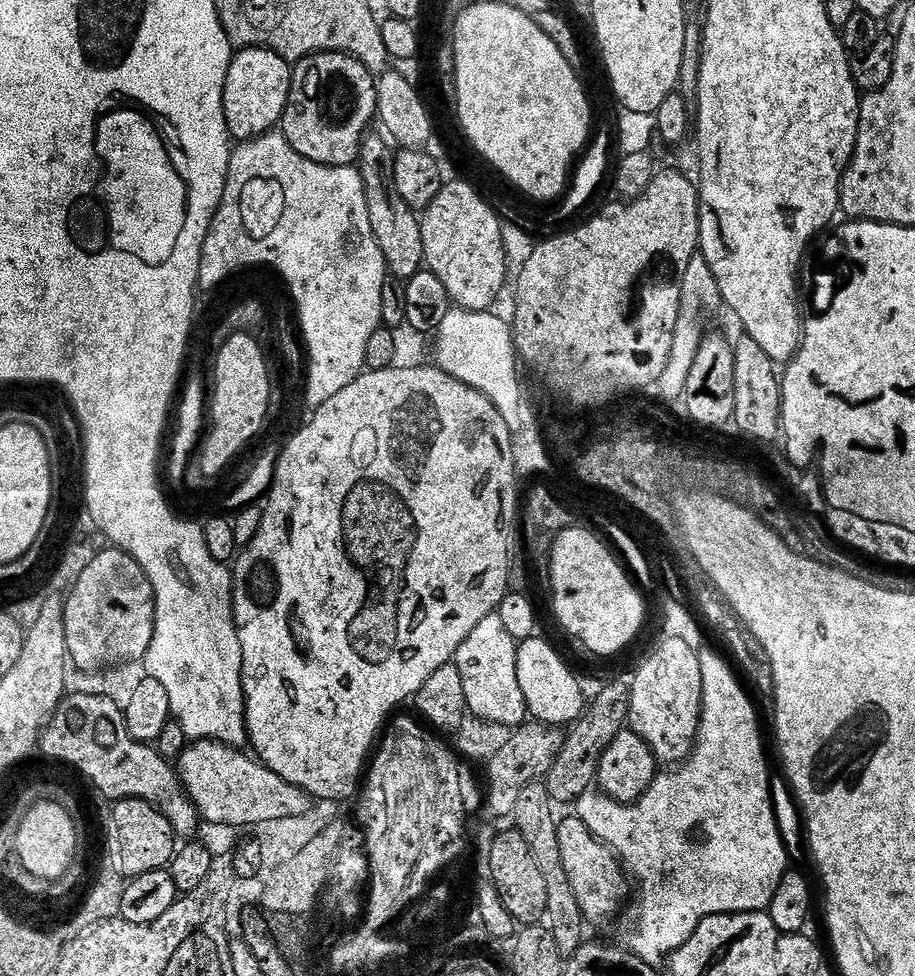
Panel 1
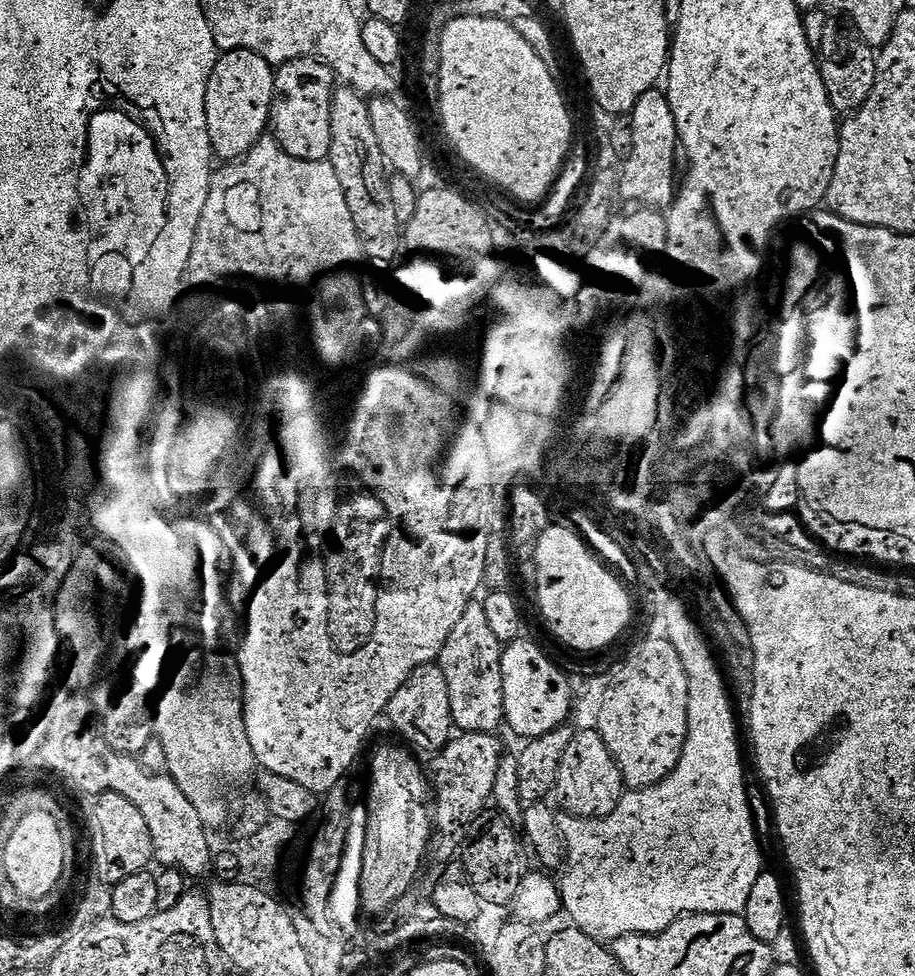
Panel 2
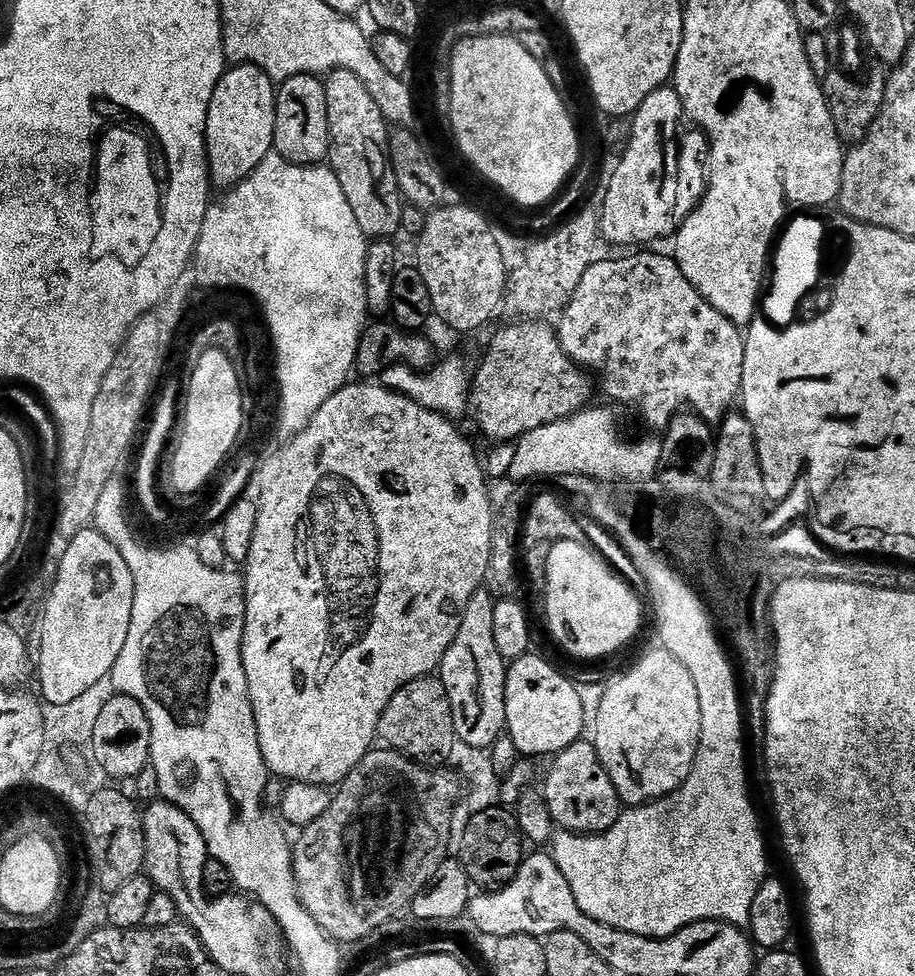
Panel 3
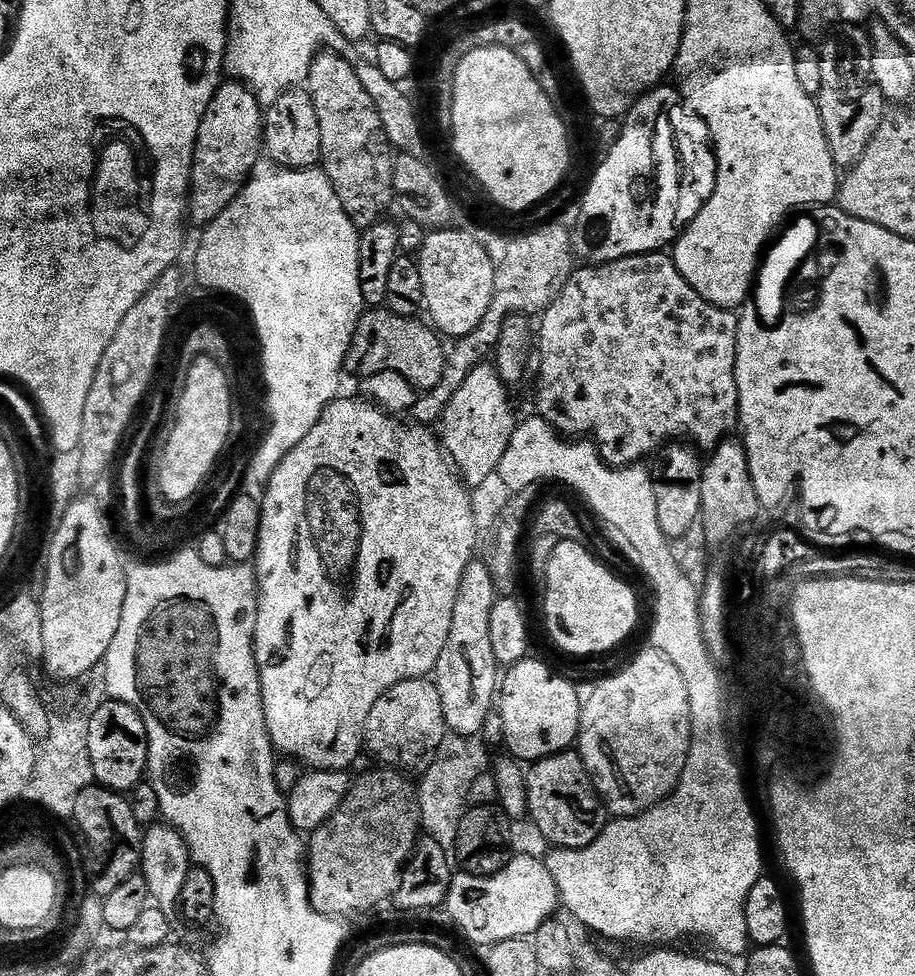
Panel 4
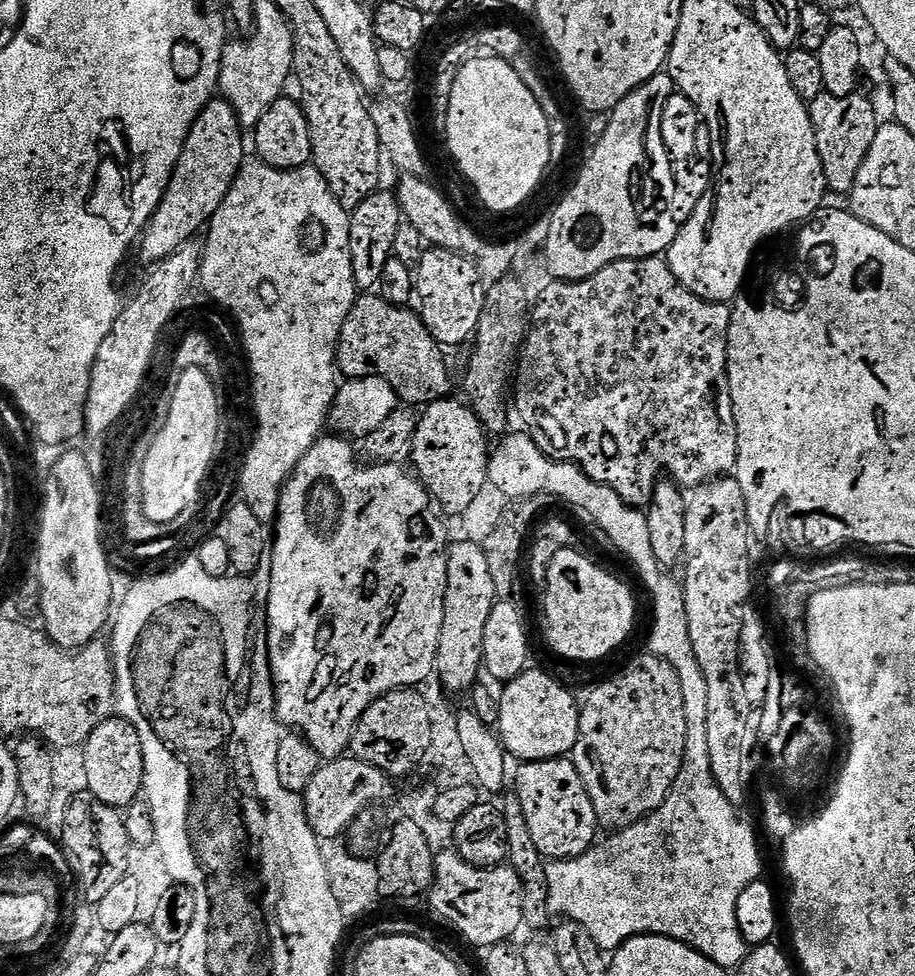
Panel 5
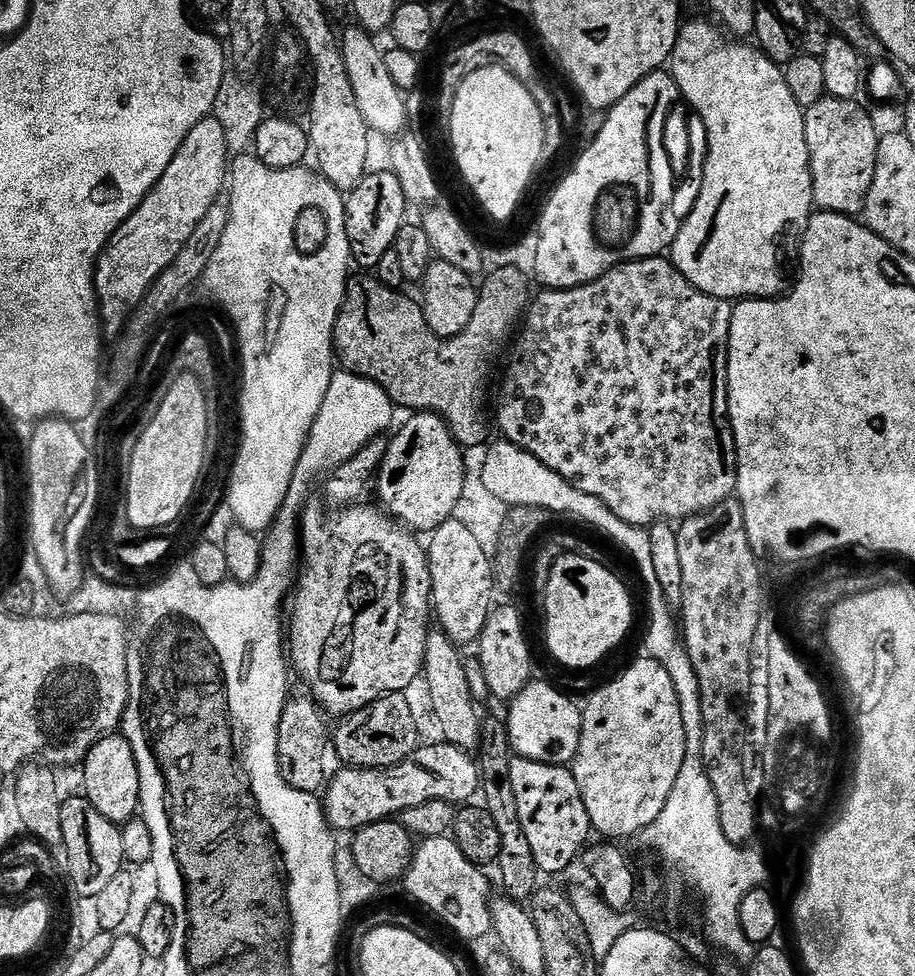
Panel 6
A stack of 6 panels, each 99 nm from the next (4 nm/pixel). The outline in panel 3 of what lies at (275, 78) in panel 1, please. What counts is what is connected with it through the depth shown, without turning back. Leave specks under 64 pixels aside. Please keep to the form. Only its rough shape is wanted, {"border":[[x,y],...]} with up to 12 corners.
{"border":[[229,67],[204,143],[220,190],[273,151],[277,85]]}

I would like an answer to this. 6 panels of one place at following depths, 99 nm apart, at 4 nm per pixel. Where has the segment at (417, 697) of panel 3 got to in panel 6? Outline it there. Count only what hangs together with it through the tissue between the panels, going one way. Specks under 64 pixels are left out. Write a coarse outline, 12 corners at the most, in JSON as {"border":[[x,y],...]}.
{"border":[[390,692],[345,717],[332,748],[355,768],[403,764],[412,706]]}

